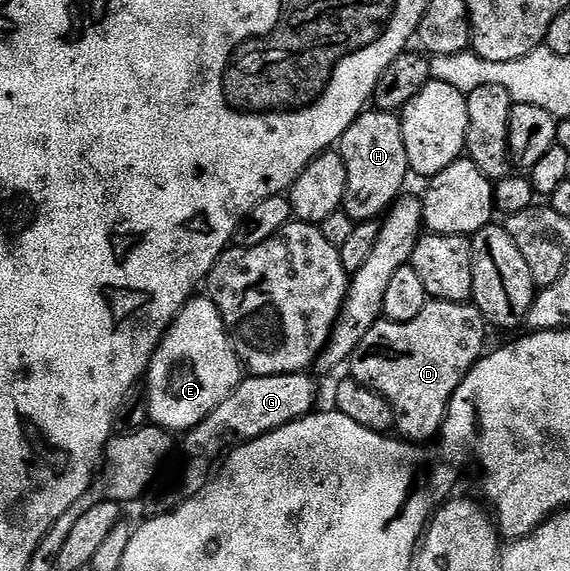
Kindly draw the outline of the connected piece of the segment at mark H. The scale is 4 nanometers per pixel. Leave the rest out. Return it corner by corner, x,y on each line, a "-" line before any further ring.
379,110
361,112
350,130
342,134
338,151
342,162
346,162
346,194
342,211
357,222
383,217
400,199
405,191
404,183
410,177
399,115

